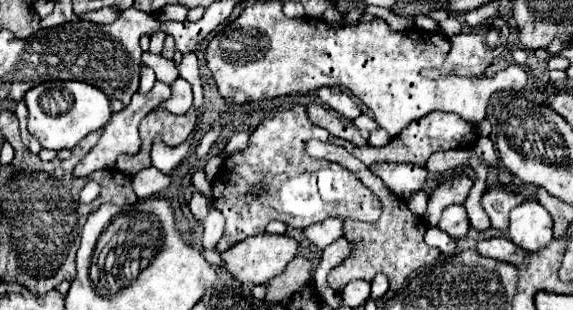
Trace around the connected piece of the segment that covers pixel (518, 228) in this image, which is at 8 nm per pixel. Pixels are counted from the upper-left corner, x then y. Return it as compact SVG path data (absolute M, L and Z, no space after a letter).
M527 200L510 212L509 238L527 252L537 252L553 240L551 214L537 202Z

